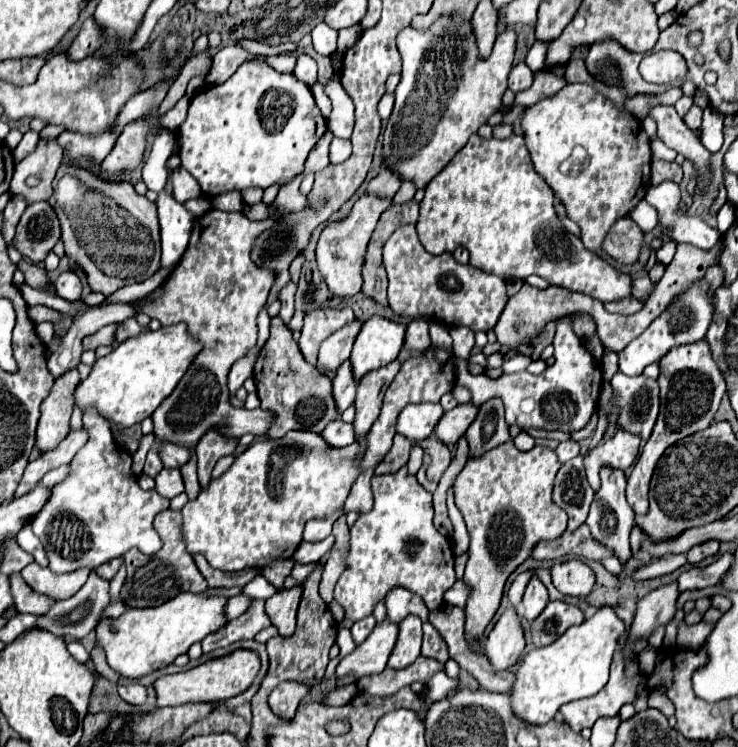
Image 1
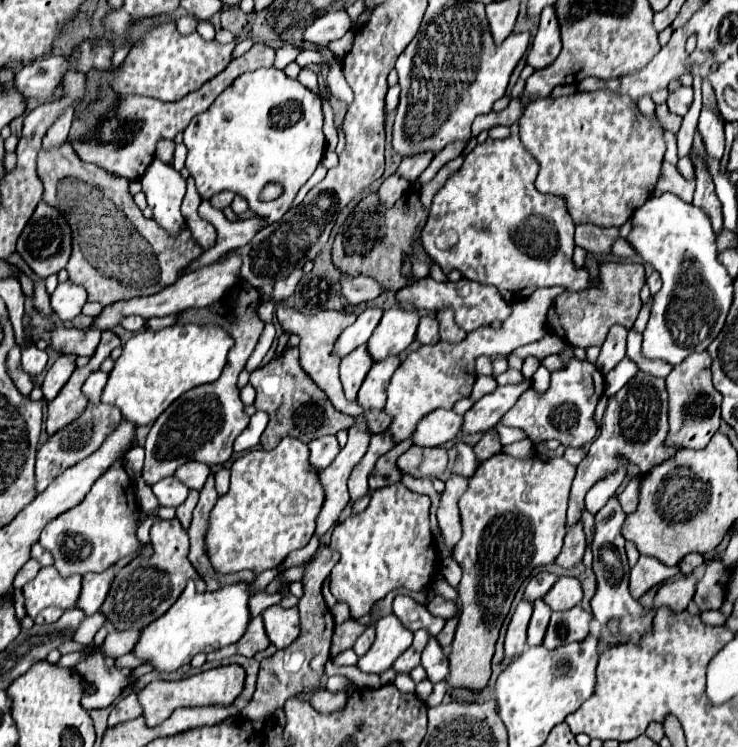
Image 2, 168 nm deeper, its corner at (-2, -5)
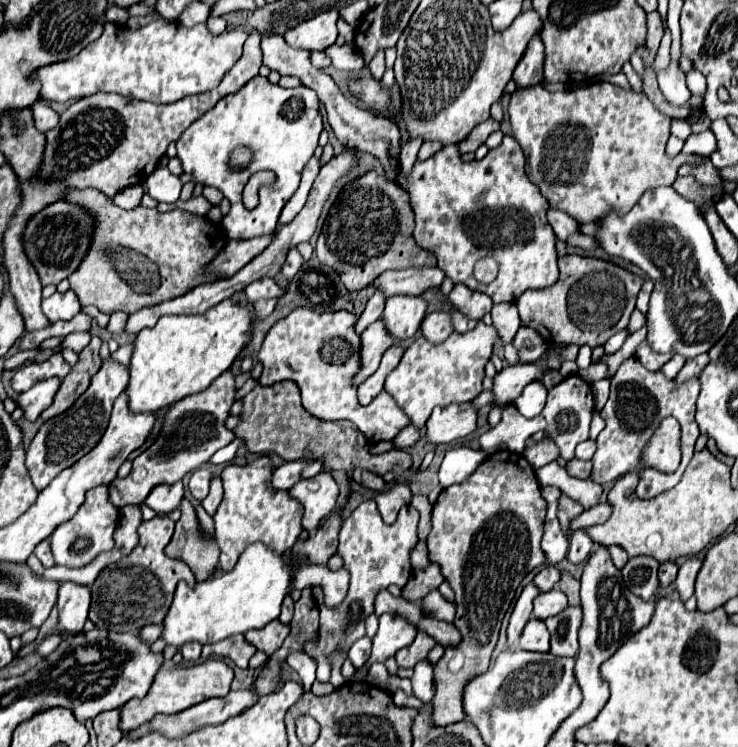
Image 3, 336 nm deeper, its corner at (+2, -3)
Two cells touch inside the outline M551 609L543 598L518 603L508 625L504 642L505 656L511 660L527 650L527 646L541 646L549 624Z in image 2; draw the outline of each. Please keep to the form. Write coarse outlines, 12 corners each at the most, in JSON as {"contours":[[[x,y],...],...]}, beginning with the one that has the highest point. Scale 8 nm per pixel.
{"contours":[[[543,598],[533,602],[527,646],[543,645],[552,612]],[[533,602],[518,603],[508,625],[505,656],[527,650],[527,627]]]}

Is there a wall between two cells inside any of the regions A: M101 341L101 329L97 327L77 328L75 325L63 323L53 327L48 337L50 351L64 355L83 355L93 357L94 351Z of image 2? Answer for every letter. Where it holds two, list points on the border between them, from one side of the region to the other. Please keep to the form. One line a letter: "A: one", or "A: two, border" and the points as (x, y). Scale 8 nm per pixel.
A: one

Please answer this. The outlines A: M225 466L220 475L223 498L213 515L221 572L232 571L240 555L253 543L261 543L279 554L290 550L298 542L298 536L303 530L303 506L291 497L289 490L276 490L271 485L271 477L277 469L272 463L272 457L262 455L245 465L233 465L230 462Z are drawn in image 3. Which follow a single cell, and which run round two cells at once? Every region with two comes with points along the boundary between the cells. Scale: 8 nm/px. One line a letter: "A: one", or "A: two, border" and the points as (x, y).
A: one

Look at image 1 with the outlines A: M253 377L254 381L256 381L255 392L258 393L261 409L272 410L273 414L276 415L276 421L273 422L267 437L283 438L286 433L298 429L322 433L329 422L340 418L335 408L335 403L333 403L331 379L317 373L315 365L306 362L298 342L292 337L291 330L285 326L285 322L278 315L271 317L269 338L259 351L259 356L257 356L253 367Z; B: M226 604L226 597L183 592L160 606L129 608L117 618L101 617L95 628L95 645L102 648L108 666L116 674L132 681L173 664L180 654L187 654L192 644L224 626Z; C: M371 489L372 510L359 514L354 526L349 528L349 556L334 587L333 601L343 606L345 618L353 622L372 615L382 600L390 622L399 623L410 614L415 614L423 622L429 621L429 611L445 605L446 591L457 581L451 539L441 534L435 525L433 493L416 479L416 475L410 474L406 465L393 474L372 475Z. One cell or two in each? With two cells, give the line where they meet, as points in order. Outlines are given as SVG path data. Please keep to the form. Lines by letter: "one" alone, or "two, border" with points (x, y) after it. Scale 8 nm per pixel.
A: one
B: one
C: two, border (384, 599), (385, 595), (394, 586), (402, 585), (416, 593), (429, 610)

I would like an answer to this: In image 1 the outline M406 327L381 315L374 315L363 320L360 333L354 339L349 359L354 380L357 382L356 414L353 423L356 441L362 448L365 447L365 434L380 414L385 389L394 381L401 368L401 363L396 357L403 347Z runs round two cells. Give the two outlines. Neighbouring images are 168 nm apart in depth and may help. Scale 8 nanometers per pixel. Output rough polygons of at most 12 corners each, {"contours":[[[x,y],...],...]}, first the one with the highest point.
{"contours":[[[363,320],[349,359],[355,382],[397,360],[406,327]],[[394,360],[374,369],[357,383],[356,441],[365,447],[380,414],[385,389],[401,363]]]}

